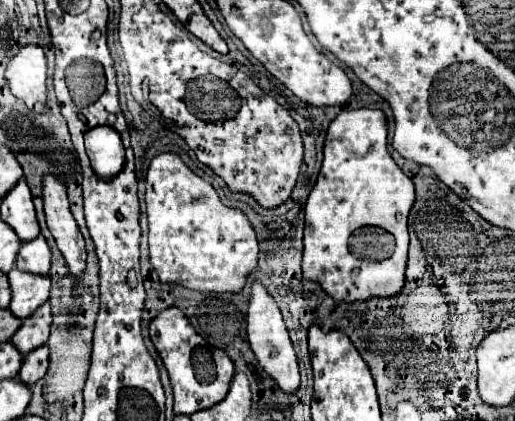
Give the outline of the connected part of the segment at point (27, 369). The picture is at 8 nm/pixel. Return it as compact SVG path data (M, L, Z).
M42 345L34 351L30 351L26 357L24 357L24 363L22 363L22 369L18 373L18 377L22 381L26 381L28 385L34 385L38 379L42 379L48 371L48 347Z

